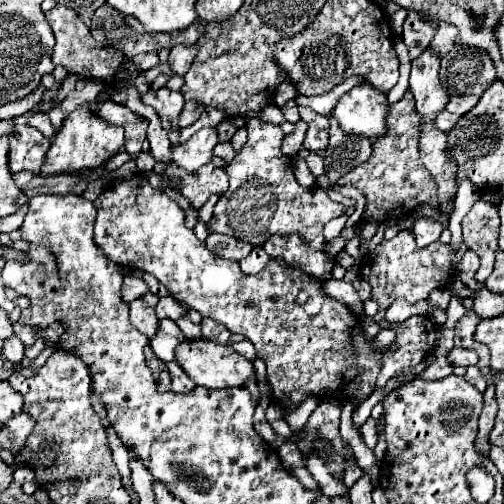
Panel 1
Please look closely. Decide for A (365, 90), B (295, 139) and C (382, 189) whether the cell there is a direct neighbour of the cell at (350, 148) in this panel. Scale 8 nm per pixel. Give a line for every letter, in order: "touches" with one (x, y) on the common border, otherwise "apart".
A: touches (343, 130)
B: apart
C: touches (357, 165)

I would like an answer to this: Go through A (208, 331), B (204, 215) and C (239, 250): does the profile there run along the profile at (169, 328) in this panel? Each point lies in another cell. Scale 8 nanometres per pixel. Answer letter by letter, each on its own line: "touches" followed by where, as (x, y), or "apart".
A: apart
B: apart
C: apart

